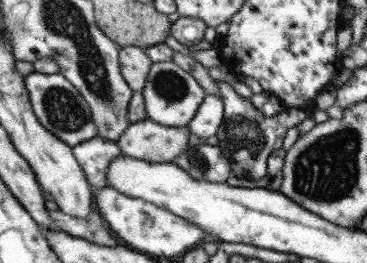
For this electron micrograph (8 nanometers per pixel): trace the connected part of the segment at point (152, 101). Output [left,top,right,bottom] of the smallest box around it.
[144,61,205,127]

